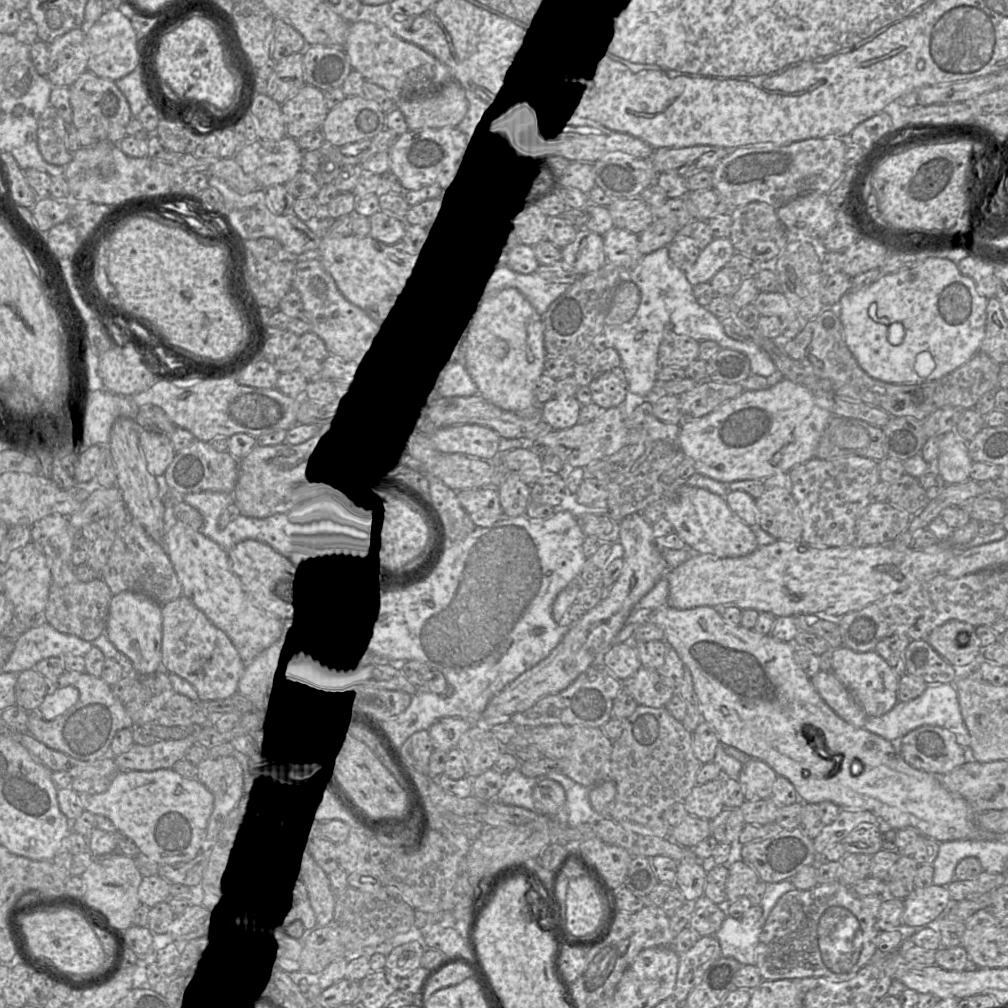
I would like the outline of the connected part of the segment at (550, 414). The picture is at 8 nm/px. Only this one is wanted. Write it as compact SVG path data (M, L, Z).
M575 396L558 399L551 398L540 406L542 417L551 429L561 430L570 428L578 423L582 405Z

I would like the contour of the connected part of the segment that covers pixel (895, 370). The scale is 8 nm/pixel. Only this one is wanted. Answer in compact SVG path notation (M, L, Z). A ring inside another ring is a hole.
M930 257L916 266L884 275L874 283L858 291L848 291L836 305L825 308L836 308L843 326L845 343L859 366L869 376L890 384L919 384L939 380L964 365L979 351L985 336L987 303L988 299L977 291L975 283L970 277L963 275L959 271L956 263L946 258Z

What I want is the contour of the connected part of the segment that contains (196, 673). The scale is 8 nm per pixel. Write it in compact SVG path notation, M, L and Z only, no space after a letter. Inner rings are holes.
M187 597L161 605L162 613L162 660L161 668L188 681L197 691L200 701L216 701L238 692L238 682L246 663L241 659L229 637L217 628Z

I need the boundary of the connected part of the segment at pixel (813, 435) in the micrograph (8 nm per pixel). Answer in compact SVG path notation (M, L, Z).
M782 378L762 390L747 390L697 419L685 419L679 426L679 445L696 471L726 484L742 480L764 480L788 473L795 466L815 458L820 440L832 418L832 396L816 397L808 387Z

